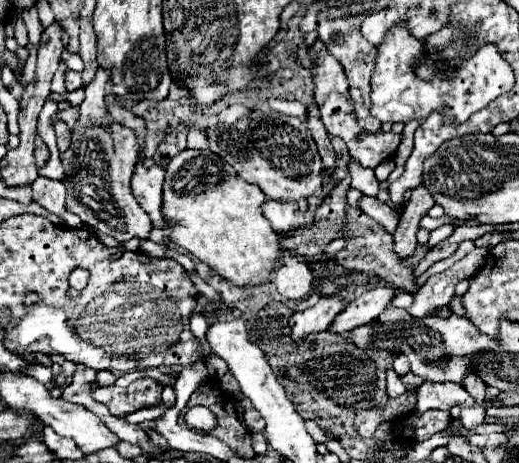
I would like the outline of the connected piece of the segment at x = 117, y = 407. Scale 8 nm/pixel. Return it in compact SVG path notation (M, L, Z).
M135 380L129 384L129 388L117 388L117 386L93 386L91 396L97 402L107 404L109 400L109 412L113 416L125 416L129 412L135 412L143 406L153 406L161 400L163 386L157 380Z

